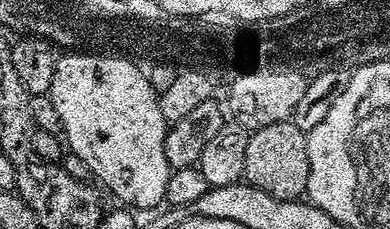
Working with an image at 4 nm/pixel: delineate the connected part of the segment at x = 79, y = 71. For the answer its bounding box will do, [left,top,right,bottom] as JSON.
[48,52,171,212]

